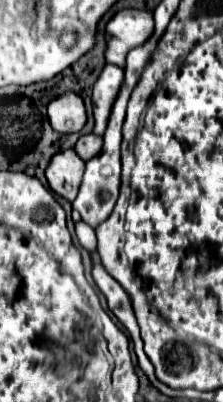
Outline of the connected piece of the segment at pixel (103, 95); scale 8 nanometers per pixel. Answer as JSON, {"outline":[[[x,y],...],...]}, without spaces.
{"outline":[[[106,64],[100,78],[94,84],[92,90],[92,102],[94,102],[94,118],[96,126],[94,132],[98,136],[104,134],[106,124],[108,124],[108,114],[112,110],[112,102],[116,100],[116,94],[120,92],[120,86],[124,82],[124,70],[112,64]]]}

